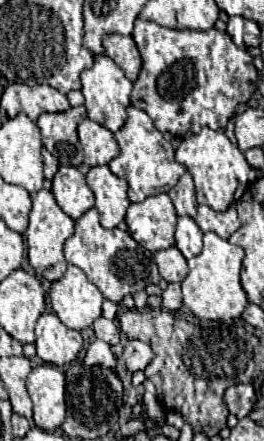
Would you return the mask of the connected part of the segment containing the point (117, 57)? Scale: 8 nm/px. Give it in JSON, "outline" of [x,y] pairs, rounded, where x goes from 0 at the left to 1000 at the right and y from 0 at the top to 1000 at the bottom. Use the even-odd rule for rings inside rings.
{"outline":[[[398,79],[390,102],[398,102],[398,125],[420,129],[466,156],[489,184],[511,184],[534,161],[534,125],[519,116],[504,84]]]}

